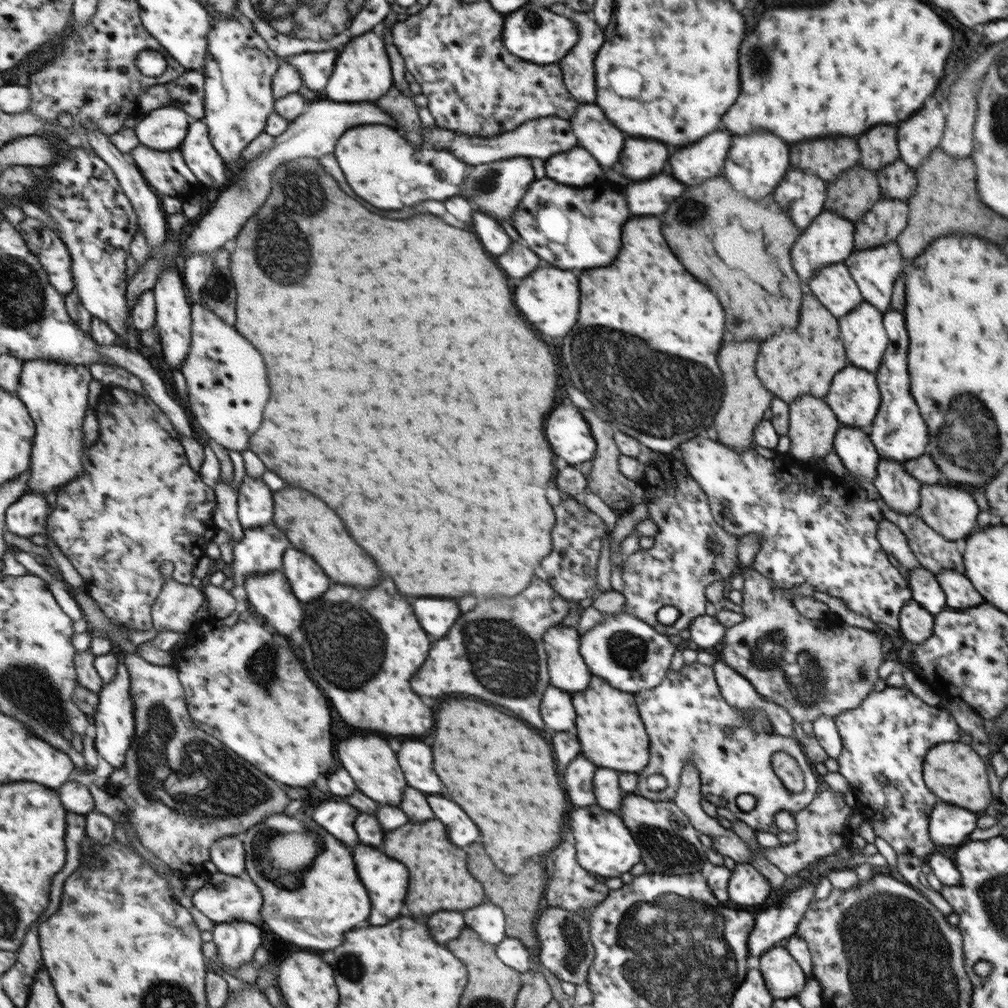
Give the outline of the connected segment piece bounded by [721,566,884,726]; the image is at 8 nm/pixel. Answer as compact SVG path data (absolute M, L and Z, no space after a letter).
M751 566L741 570L742 576L744 577L744 588L741 590L743 594L743 601L741 604L742 614L744 614L745 619L741 623L738 623L726 630L725 638L722 642L722 656L724 656L724 662L733 668L736 672L739 672L744 678L747 678L766 700L770 702L775 702L779 707L785 708L793 718L794 721L800 723L802 722L813 722L820 715L826 715L835 718L842 711L851 710L853 708L859 707L860 703L871 694L870 690L874 688L874 682L878 680L878 668L884 660L884 654L882 654L882 640L878 638L878 634L872 634L872 631L864 632L862 628L854 627L842 622L838 617L834 616L832 613L827 613L826 617L823 619L808 619L804 618L794 606L790 600L784 598L784 592L780 590L778 584L775 583L771 578L762 576L757 570L754 570Z

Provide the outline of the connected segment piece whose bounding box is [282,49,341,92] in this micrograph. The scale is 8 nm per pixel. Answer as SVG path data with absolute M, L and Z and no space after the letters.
M338 49L308 52L300 56L287 56L287 58L282 58L282 62L290 62L294 64L294 68L300 69L309 89L326 92L331 82L330 78L335 74L340 53L341 50Z

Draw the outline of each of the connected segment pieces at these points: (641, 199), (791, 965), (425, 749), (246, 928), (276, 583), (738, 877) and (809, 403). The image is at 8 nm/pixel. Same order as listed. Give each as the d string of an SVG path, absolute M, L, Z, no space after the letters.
M660 174L650 180L632 184L626 192L628 200L632 200L632 212L636 212L636 216L662 214L684 192L684 183L680 184L672 176Z
M779 944L760 956L760 972L776 999L796 997L807 984L796 960Z
M404 742L400 750L400 764L408 772L408 784L426 794L446 792L444 784L432 770L432 750L424 742Z
M245 920L218 924L210 937L218 946L221 962L231 968L253 964L258 948L264 944L262 927Z
M286 571L249 576L247 578L247 591L249 592L250 607L258 614L268 618L268 622L274 624L282 634L292 636L296 630L302 630L302 622L306 618L306 612L302 610L302 601L295 593Z
M749 862L737 863L728 882L728 896L732 902L752 906L760 904L770 894L770 882Z
M800 396L800 400L794 400L789 404L787 436L791 440L791 447L788 454L804 464L823 462L824 457L832 450L832 440L838 428L840 428L840 420L825 400L814 396Z

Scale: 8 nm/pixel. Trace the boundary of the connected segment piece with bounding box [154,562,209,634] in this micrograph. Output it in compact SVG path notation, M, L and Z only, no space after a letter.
M166 562L162 566L162 572L166 574L168 582L154 608L154 629L158 634L192 630L194 623L199 620L198 613L202 606L209 602L204 587L181 583L173 578L174 571L173 562Z

